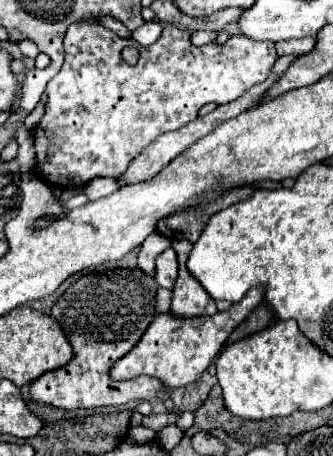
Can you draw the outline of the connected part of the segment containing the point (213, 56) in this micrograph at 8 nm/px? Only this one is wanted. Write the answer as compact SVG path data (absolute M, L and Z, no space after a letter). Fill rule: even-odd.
M94 19L72 23L64 37L64 49L66 61L60 73L48 83L46 111L32 129L36 147L36 163L32 171L44 183L60 189L84 187L96 177L124 175L130 161L140 155L140 151L156 137L194 121L200 107L206 103L222 105L238 99L246 89L262 83L278 59L274 43L268 41L254 41L246 35L232 35L224 45L208 43L198 47L190 41L188 31L174 25L166 25L154 45L142 47L134 39L122 39L114 31L104 29ZM124 47L136 47L140 51L140 61L136 65L128 65L122 59Z

